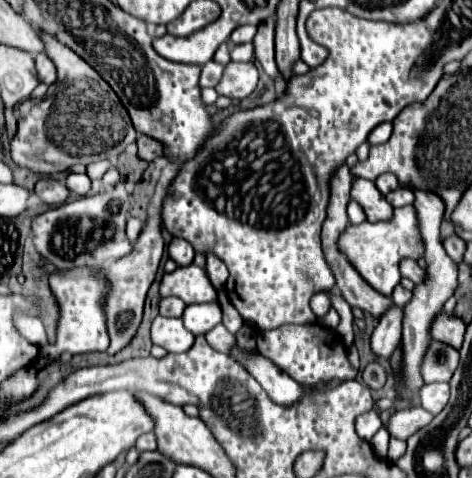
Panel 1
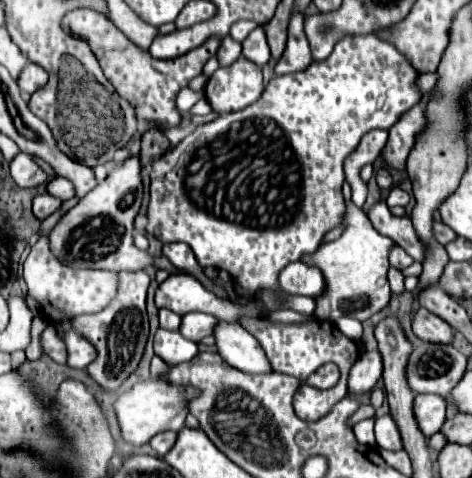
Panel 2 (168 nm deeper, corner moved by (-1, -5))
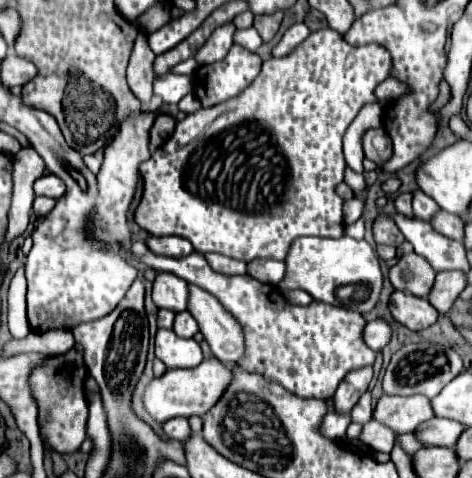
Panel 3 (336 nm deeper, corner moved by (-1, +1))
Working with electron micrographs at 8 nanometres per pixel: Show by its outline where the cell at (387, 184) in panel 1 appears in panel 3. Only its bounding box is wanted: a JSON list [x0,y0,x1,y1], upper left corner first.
[362,128,392,166]

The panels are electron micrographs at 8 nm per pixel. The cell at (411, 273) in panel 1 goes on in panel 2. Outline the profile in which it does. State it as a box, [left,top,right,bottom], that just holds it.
[390,244,414,270]

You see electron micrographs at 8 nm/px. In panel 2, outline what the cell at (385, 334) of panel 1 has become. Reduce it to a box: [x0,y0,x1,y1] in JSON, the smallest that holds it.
[348,352,382,396]

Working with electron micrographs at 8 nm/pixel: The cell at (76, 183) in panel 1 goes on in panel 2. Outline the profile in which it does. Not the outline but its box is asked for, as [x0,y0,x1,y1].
[46,178,74,202]

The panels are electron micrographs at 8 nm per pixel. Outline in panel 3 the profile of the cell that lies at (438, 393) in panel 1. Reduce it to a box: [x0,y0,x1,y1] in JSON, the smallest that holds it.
[372,394,434,434]

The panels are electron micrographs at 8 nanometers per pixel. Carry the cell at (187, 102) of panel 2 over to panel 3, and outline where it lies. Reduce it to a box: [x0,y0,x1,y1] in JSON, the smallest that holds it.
[154,74,192,104]

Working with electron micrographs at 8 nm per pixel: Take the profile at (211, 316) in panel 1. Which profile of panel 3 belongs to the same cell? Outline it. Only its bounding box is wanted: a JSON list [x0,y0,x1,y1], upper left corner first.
[174,310,198,338]

